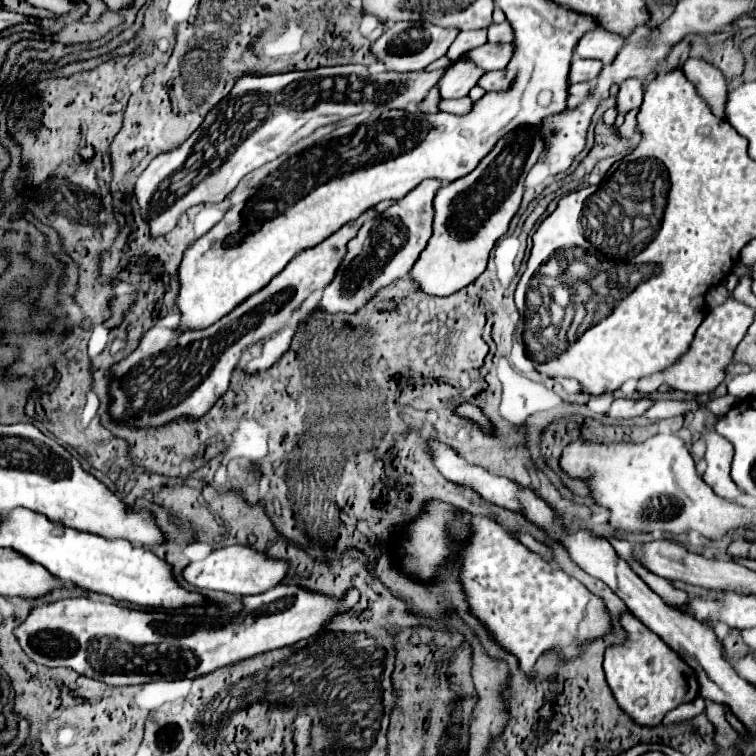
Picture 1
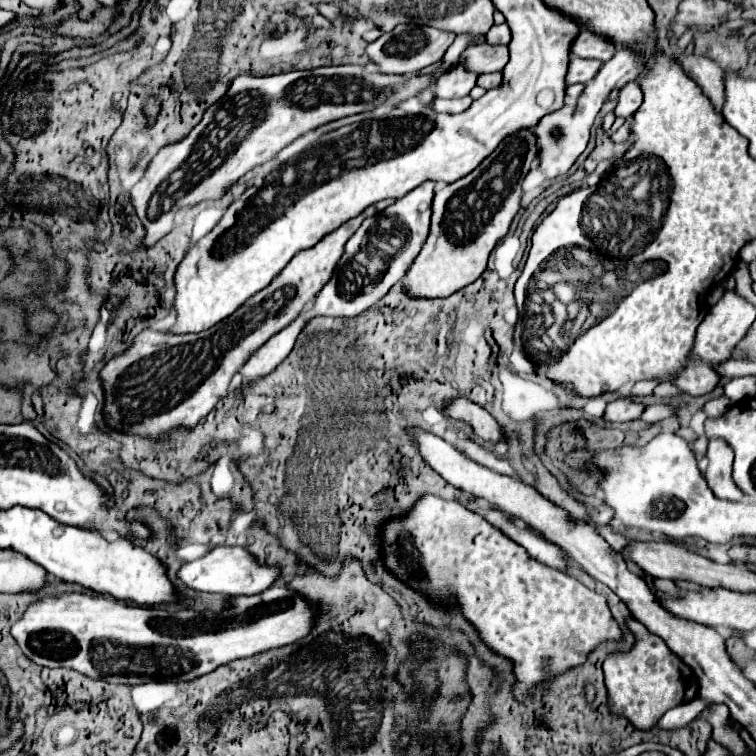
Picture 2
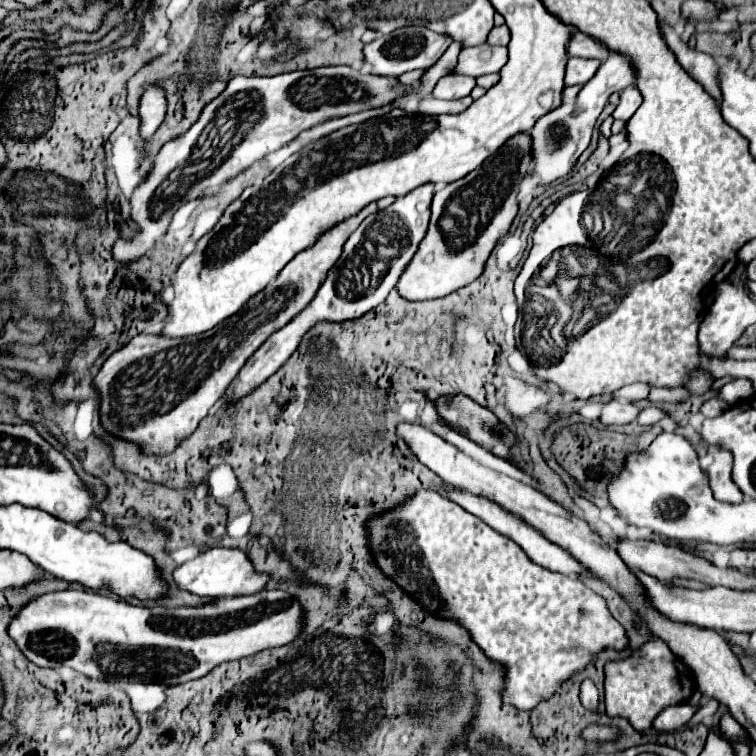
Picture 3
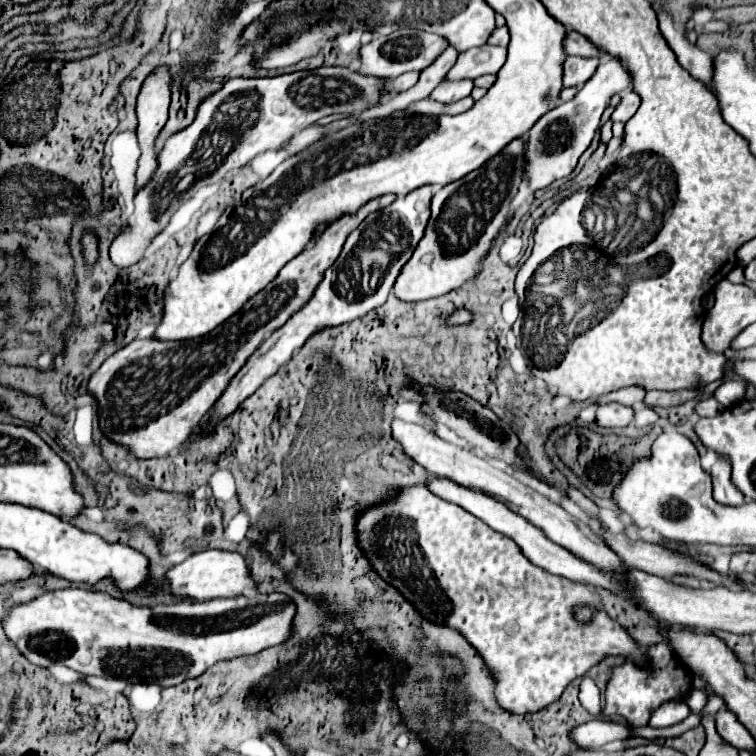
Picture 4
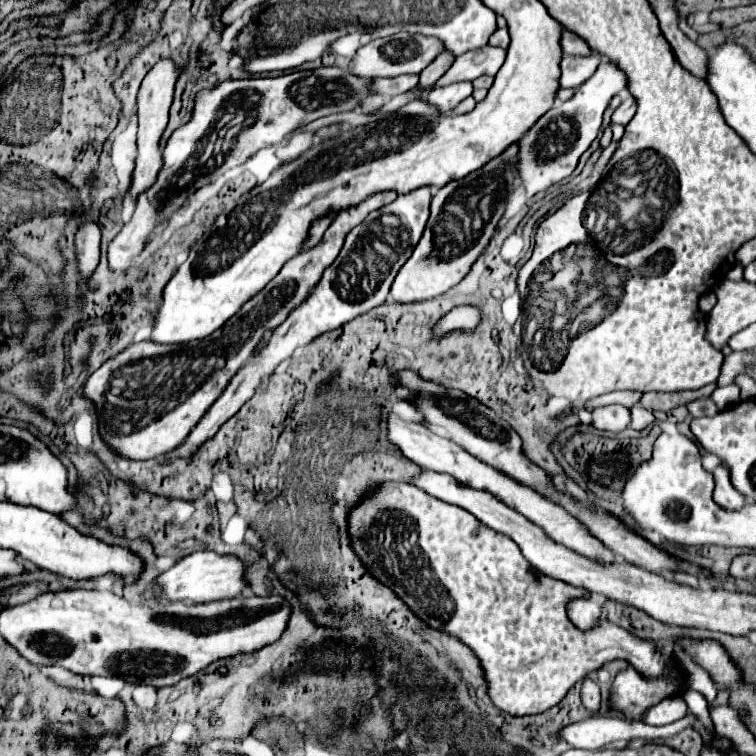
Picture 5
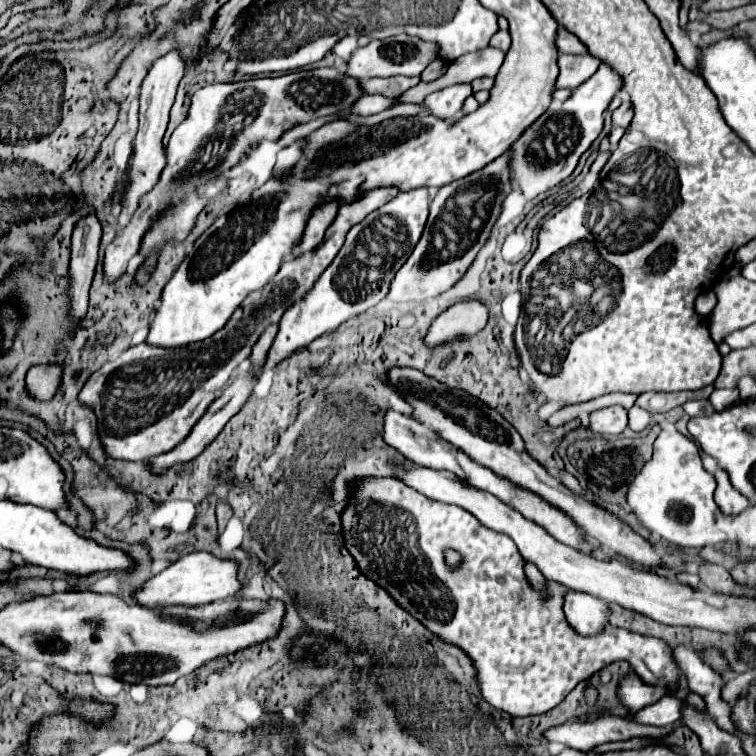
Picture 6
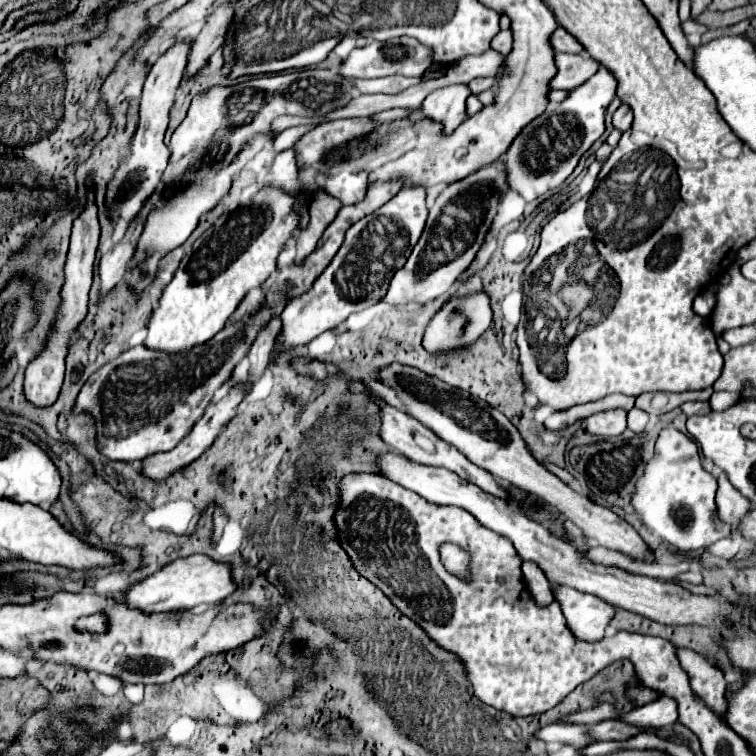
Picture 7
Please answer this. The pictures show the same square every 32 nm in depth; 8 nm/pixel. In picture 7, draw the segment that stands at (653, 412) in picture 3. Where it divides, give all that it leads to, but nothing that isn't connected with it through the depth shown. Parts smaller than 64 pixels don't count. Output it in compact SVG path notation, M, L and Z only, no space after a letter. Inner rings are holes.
M632 408L632 410L628 412L628 428L630 428L632 432L640 434L640 432L646 430L646 426L648 426L648 414L646 414L644 410Z

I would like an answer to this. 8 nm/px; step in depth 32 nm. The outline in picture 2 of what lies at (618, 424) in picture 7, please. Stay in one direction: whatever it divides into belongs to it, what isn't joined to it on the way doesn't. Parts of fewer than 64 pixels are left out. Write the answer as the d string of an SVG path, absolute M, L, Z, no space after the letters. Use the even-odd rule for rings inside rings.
M612 400L612 402L606 406L602 418L604 418L606 422L630 422L630 420L636 420L642 410L644 410L644 406L638 404L638 402Z

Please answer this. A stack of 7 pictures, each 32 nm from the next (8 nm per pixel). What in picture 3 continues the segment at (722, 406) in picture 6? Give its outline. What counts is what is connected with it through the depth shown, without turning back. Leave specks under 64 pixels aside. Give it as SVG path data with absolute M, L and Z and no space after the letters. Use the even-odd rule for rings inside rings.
M736 378L736 380L726 382L726 384L718 390L718 398L720 398L722 402L726 402L726 404L732 406L732 404L738 404L738 402L746 400L752 392L754 392L754 388L752 388L752 382L750 382L750 380L740 380L740 378Z

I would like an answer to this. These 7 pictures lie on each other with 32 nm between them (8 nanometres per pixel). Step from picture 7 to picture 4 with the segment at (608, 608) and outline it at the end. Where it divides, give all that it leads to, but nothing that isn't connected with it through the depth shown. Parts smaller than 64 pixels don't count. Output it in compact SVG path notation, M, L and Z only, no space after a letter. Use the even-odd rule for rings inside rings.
M578 604L578 606L574 606L574 618L580 624L588 624L594 614L596 614L596 606L590 606L590 604Z

